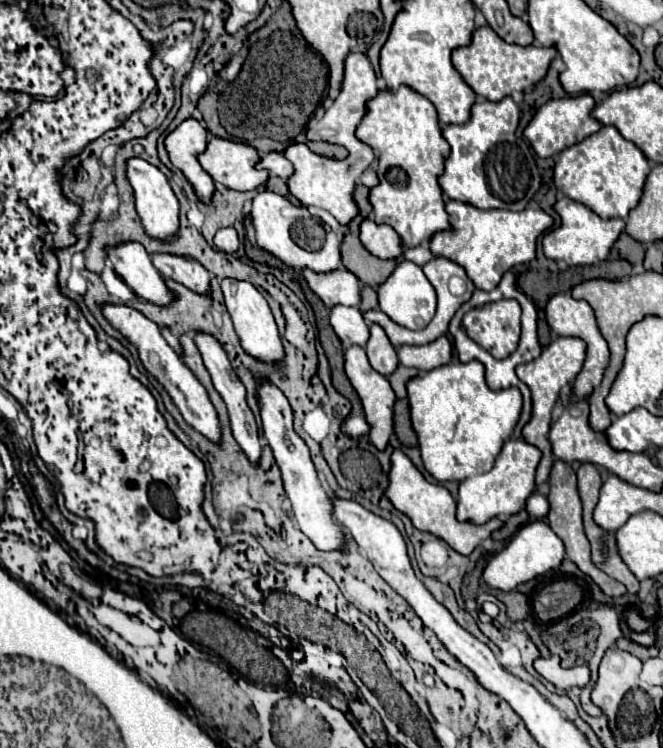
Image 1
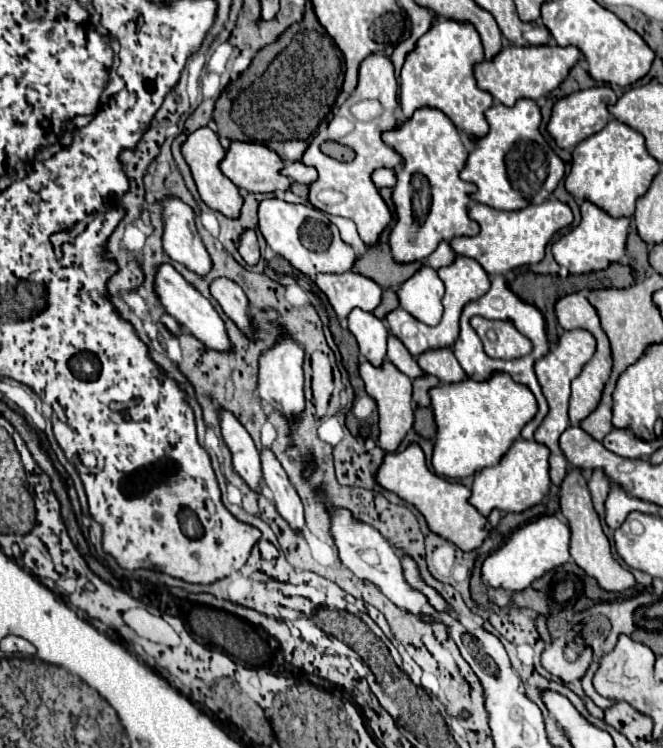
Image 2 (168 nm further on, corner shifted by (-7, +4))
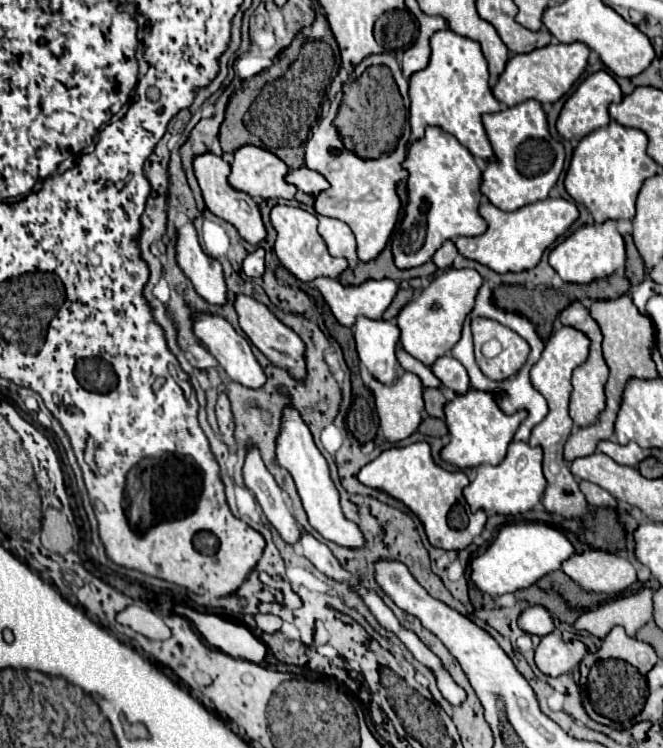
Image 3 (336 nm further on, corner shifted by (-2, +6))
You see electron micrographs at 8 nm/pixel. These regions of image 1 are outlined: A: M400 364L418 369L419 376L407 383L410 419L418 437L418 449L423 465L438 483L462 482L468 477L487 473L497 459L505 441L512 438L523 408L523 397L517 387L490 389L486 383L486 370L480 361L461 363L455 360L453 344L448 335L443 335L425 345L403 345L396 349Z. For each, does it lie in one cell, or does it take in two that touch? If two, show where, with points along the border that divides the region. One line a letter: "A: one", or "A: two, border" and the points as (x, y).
A: two, border (455, 360), (437, 367), (420, 373)

